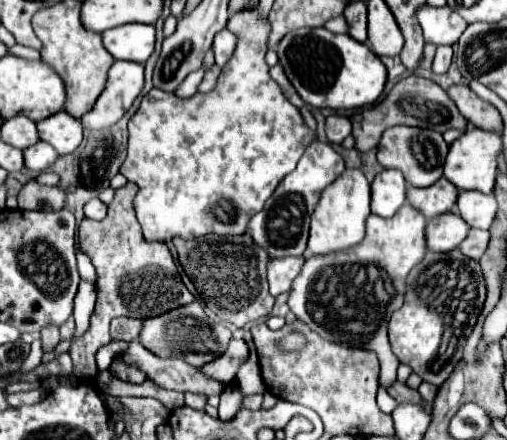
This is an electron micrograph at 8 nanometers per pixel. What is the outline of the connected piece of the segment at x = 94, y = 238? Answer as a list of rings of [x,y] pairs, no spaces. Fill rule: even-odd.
[[[123,185],[115,191],[105,219],[83,219],[79,225],[79,247],[91,257],[91,263],[97,271],[97,305],[91,315],[89,329],[81,337],[77,337],[69,347],[69,355],[73,359],[73,373],[77,377],[97,375],[95,353],[99,347],[111,341],[109,323],[113,317],[155,317],[169,309],[187,305],[195,299],[179,279],[177,267],[167,245],[159,241],[145,241],[141,225],[133,213],[135,193],[137,185]]]

